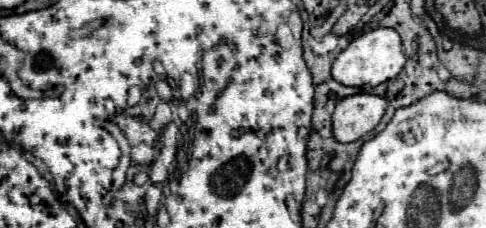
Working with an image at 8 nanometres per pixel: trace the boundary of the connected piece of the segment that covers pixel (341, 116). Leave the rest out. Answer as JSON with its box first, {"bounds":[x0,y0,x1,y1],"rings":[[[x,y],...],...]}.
{"bounds":[332,94,388,142],"rings":[[[354,94],[336,104],[332,126],[340,142],[354,142],[368,134],[382,120],[388,100],[374,94]]]}

